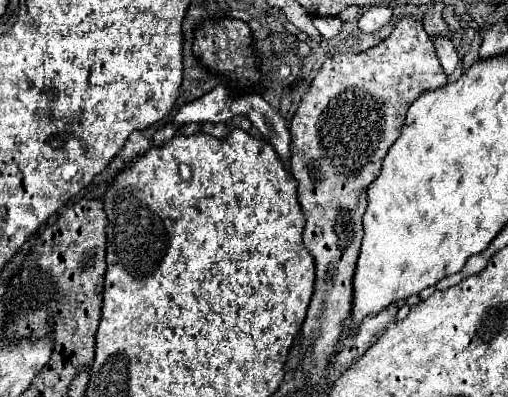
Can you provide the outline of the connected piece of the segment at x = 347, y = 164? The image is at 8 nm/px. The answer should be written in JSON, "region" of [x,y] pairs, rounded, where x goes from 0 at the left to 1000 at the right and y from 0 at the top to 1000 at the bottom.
{"region":[[[793,43],[774,83],[746,113],[691,139],[671,134],[656,139],[636,159],[624,194],[616,199],[608,229],[596,239],[589,275],[573,305],[573,340],[577,340],[577,446],[587,458],[587,504],[600,537],[604,567],[596,612],[604,632],[620,647],[624,668],[624,708],[620,738],[604,783],[604,804],[596,814],[596,874],[600,879],[600,914],[620,914],[604,929],[608,960],[636,960],[640,950],[640,914],[644,899],[656,889],[656,874],[671,844],[671,814],[691,788],[695,768],[695,693],[707,642],[707,617],[715,607],[715,567],[711,547],[722,516],[722,476],[746,446],[750,411],[789,340],[789,320],[797,305],[797,285],[805,264],[841,224],[860,224],[864,214],[880,209],[880,189],[856,139],[848,93],[833,73],[833,58],[813,43]]]}

